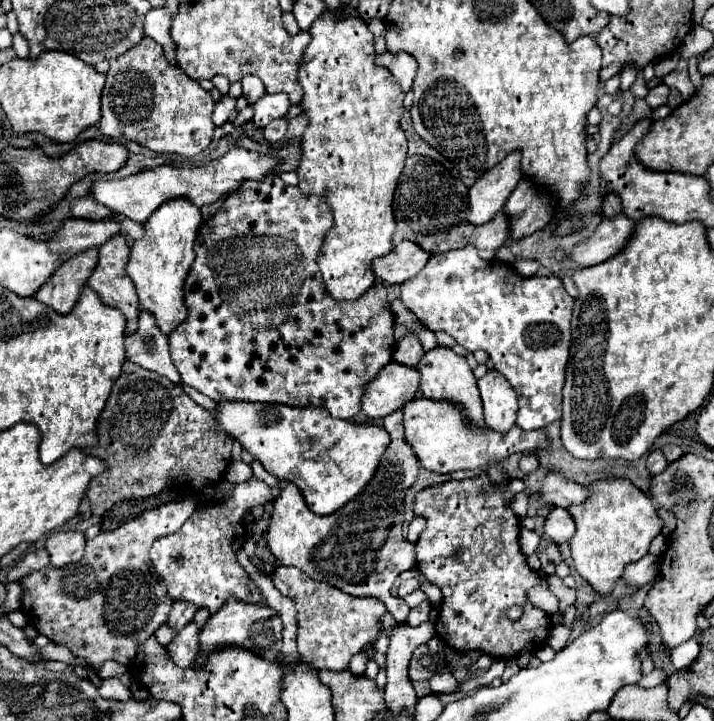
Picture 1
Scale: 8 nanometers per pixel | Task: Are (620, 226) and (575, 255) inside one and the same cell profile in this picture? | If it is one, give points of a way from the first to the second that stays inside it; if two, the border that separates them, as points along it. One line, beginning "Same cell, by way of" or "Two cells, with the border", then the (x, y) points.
Same cell, by way of (620, 234)

